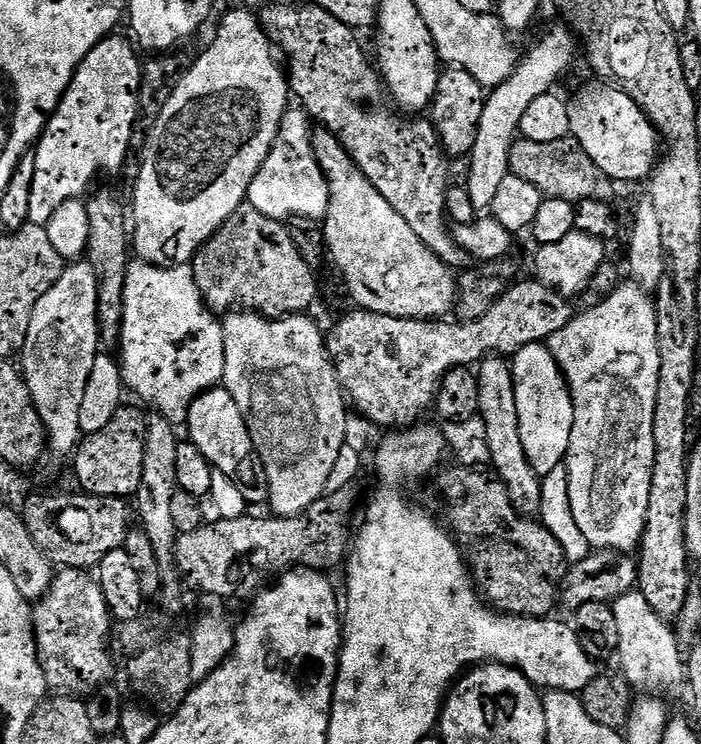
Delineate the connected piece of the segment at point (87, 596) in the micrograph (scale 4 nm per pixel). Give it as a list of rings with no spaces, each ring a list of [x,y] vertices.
[[[79,568],[57,571],[53,575],[50,590],[41,600],[35,601],[32,608],[32,632],[36,636],[36,653],[49,685],[64,694],[92,694],[105,687],[112,680],[112,656],[108,653],[108,644],[110,648],[110,633],[113,628],[112,614],[108,611],[108,603],[100,589],[99,580]]]

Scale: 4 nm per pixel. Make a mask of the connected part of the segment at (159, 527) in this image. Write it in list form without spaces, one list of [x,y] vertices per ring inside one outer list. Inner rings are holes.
[[[152,414],[144,420],[144,465],[142,480],[134,497],[134,512],[140,515],[139,523],[150,538],[156,555],[161,558],[173,555],[178,533],[174,518],[170,515],[170,498],[177,492],[176,486],[176,446],[178,437],[173,421],[167,417]],[[136,503],[136,504],[135,504]]]

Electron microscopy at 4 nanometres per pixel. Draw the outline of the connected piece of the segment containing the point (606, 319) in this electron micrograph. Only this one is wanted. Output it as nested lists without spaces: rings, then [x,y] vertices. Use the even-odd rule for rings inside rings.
[[[635,282],[621,283],[613,292],[596,303],[600,304],[586,309],[581,316],[580,313],[573,315],[570,323],[562,326],[562,330],[558,330],[558,334],[554,334],[546,341],[546,346],[552,352],[556,365],[563,372],[564,379],[568,381],[568,391],[572,393],[574,430],[570,434],[566,467],[568,470],[570,510],[574,514],[574,522],[578,522],[578,530],[582,530],[586,542],[593,549],[628,554],[640,547],[640,539],[644,536],[644,527],[646,526],[646,510],[650,506],[650,478],[654,470],[654,406],[658,398],[658,374],[660,373],[658,322],[656,321],[658,304],[647,291]]]

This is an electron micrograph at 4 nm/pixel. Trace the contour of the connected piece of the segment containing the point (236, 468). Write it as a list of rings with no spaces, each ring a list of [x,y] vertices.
[[[217,386],[196,397],[188,407],[186,426],[187,439],[207,458],[213,469],[228,476],[248,502],[263,505],[266,500],[264,466],[254,455],[248,427],[232,395],[223,386]]]

